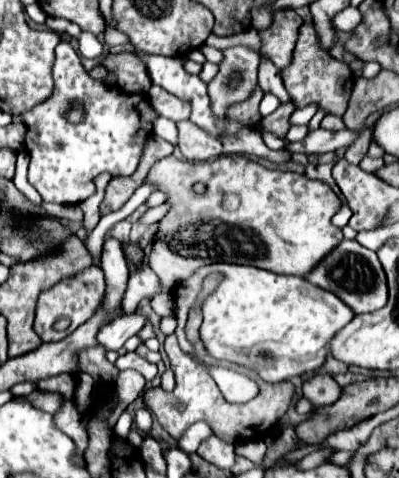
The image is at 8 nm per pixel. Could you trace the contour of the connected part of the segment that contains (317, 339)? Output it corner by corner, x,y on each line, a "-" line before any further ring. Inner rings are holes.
213,263
199,269
175,291
175,335
181,335
181,325
187,323
189,309
195,305
203,279
213,271
221,271
225,279
203,303
203,345
211,357
245,365
257,371
261,379
269,383
279,383
295,375
311,375
319,371
329,357
327,345
331,337
335,337
335,333
339,333
339,329
343,329
343,325
355,317
355,313
351,313
351,309
335,293
311,285
307,279
275,275
271,271
247,265

